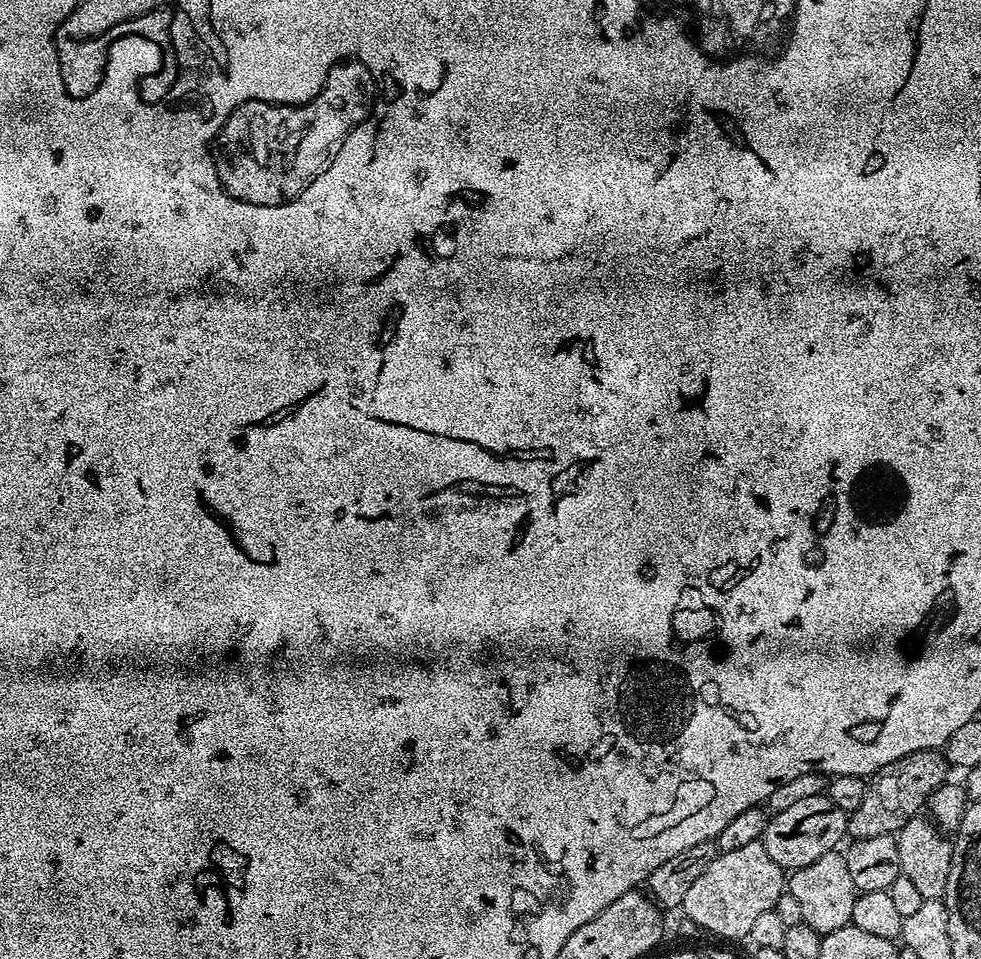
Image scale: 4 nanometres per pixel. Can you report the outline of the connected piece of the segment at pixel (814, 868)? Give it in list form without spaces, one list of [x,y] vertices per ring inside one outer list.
[[[843,851],[827,852],[822,854],[822,858],[810,862],[810,866],[795,869],[787,877],[786,890],[794,894],[794,898],[802,909],[804,923],[810,925],[815,932],[823,934],[842,930],[851,925],[854,902],[858,893],[854,886],[854,878],[850,878],[848,857]]]

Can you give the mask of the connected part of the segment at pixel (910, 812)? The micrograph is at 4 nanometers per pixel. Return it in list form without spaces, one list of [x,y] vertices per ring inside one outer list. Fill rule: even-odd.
[[[935,748],[918,750],[914,754],[906,754],[906,758],[898,758],[898,762],[890,762],[873,772],[867,781],[868,789],[866,798],[858,805],[858,810],[848,813],[848,836],[852,840],[865,840],[866,838],[878,838],[879,836],[895,836],[910,822],[910,818],[921,815],[925,811],[926,805],[931,801],[932,795],[937,792],[942,785],[949,783],[950,765],[948,757],[943,751]]]

